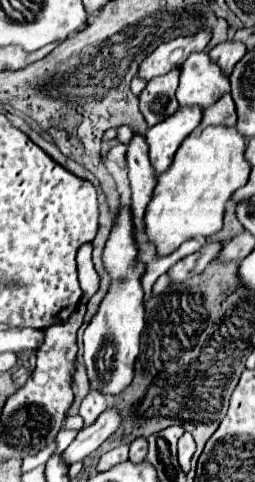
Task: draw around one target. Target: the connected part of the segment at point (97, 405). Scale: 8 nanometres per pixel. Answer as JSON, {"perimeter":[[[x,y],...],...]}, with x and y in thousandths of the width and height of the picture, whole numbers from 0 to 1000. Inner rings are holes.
{"perimeter":[[[353,809],[314,842],[314,863],[329,867],[329,884],[353,884],[416,846],[424,846],[416,822],[384,817],[376,809]]]}

